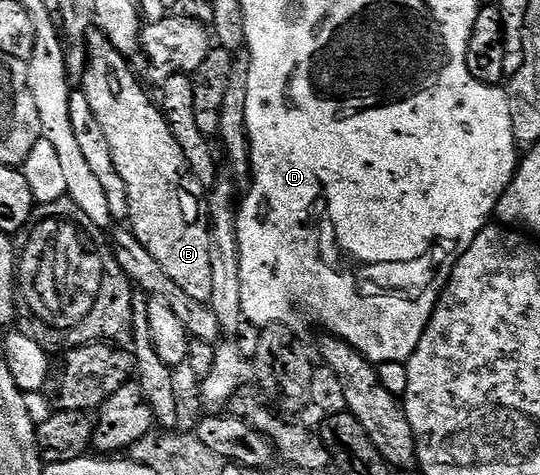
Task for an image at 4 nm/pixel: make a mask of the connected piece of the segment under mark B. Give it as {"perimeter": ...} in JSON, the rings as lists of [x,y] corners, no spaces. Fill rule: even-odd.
{"perimeter":[[[90,30],[87,36],[87,54],[85,56],[85,73],[80,76],[79,87],[87,93],[87,101],[99,120],[103,134],[107,136],[107,145],[111,145],[111,161],[115,161],[115,173],[123,177],[123,185],[127,189],[129,202],[128,226],[135,237],[159,261],[159,265],[187,293],[187,297],[195,297],[195,301],[208,303],[211,297],[211,245],[213,236],[209,221],[209,200],[207,189],[199,185],[195,173],[187,165],[187,157],[183,157],[183,149],[179,149],[179,141],[175,141],[175,133],[165,120],[160,106],[141,88],[135,72],[129,68],[130,60],[101,30]]]}

